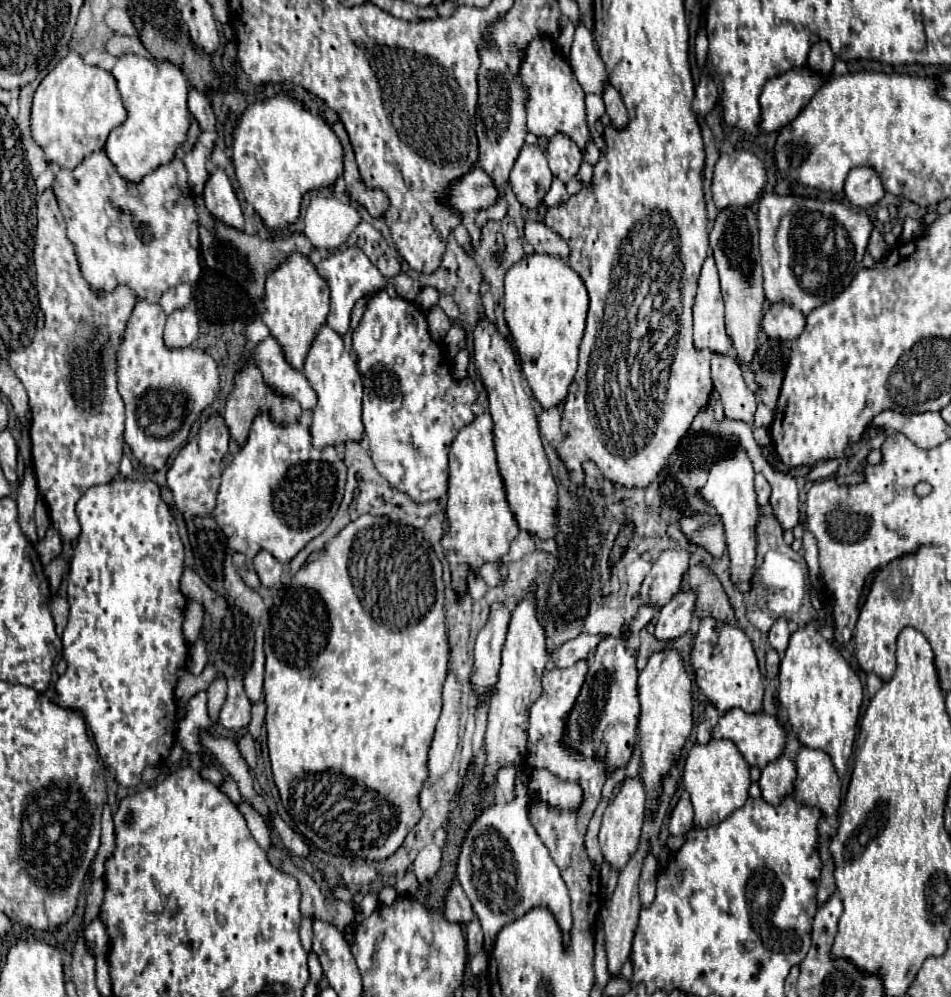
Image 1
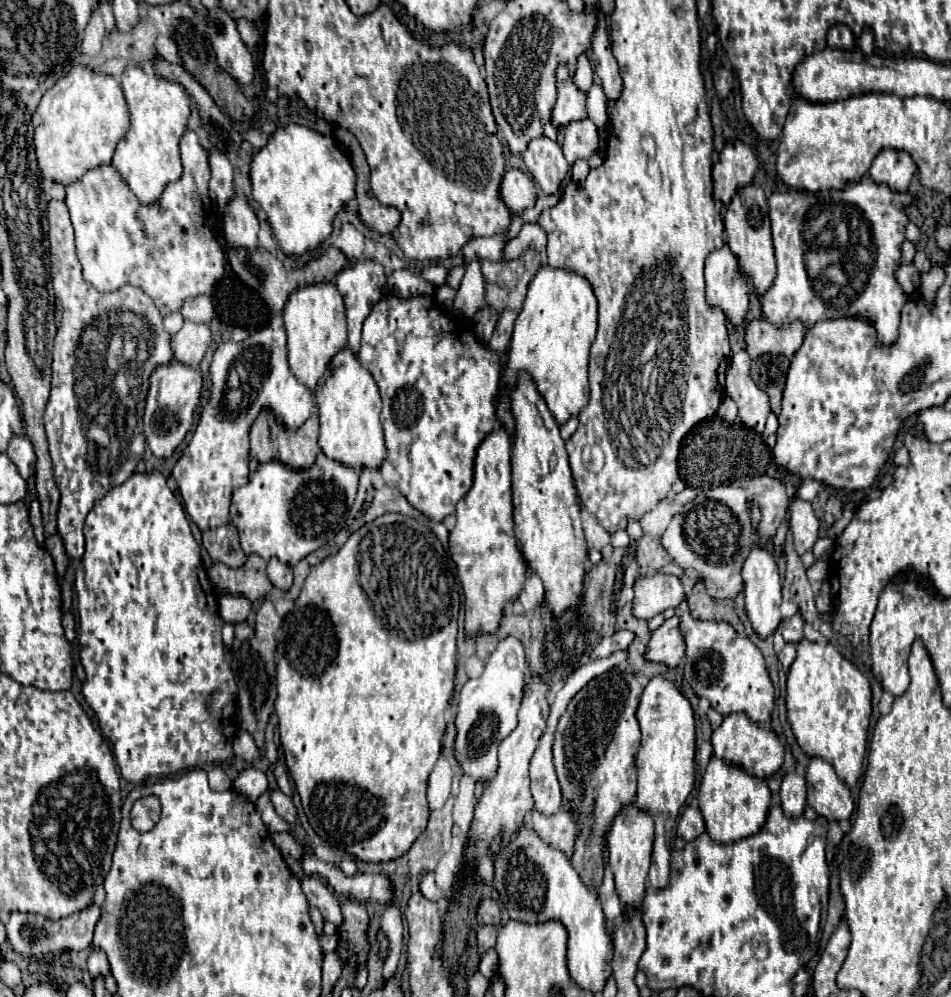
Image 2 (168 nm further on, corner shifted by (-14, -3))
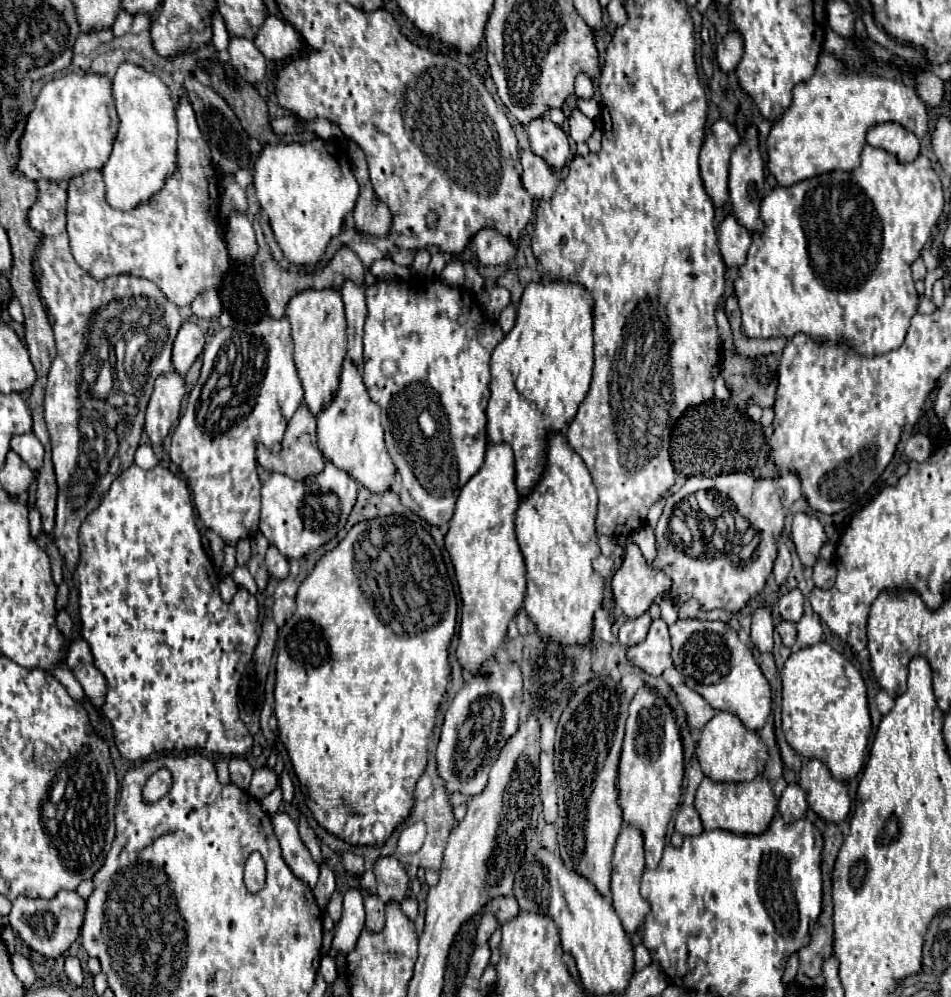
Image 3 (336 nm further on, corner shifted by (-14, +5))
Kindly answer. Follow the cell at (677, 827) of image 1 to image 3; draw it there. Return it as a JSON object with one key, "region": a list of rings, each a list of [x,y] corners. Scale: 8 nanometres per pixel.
{"region":[[[682,805],[678,815],[676,815],[676,821],[674,821],[674,829],[676,833],[680,835],[700,835],[704,829],[702,829],[702,823],[700,823],[700,817],[696,813],[696,809],[692,805]]]}

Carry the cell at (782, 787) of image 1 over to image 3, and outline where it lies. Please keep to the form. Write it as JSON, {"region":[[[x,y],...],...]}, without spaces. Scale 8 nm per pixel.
{"region":[[[798,783],[788,785],[778,801],[778,813],[782,815],[782,819],[786,823],[798,821],[806,817],[806,811],[808,811],[808,803],[806,803],[806,793],[802,791],[802,787]]]}

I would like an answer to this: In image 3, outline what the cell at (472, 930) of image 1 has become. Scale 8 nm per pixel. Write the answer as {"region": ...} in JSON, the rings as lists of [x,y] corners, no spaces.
{"region":[[[484,913],[484,915],[482,915],[482,921],[480,921],[480,925],[478,925],[476,943],[478,943],[478,945],[488,943],[488,939],[490,939],[490,935],[496,931],[496,927],[498,927],[496,917],[494,917],[492,913]]]}

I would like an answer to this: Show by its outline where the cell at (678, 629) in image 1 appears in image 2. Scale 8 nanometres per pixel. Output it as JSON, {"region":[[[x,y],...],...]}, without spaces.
{"region":[[[674,615],[672,619],[666,619],[664,625],[652,633],[652,639],[648,643],[646,659],[654,663],[664,663],[668,667],[676,667],[680,659],[686,655],[686,641],[680,631],[680,617]]]}

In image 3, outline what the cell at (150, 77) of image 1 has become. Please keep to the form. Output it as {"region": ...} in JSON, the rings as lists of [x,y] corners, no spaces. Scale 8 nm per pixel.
{"region":[[[122,63],[112,81],[112,95],[118,113],[118,135],[102,177],[106,185],[106,201],[112,209],[128,211],[156,195],[164,177],[176,169],[176,113],[170,89],[152,73],[132,63]]]}

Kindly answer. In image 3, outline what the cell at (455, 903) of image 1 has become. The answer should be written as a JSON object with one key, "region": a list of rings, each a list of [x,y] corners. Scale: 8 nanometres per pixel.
{"region":[[[498,897],[496,901],[488,903],[488,911],[496,915],[500,925],[504,925],[518,915],[518,901],[514,897]]]}

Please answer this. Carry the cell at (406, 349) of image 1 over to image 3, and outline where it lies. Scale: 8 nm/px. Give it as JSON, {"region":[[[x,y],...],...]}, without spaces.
{"region":[[[436,279],[432,283],[420,283],[420,285],[402,283],[402,281],[376,281],[376,283],[366,287],[366,303],[368,303],[368,317],[366,317],[366,325],[364,325],[362,377],[364,377],[364,385],[366,385],[366,391],[368,391],[370,399],[376,405],[380,405],[380,409],[382,409],[382,427],[384,427],[384,433],[386,433],[386,447],[388,447],[388,453],[390,453],[390,457],[392,457],[392,461],[394,461],[394,465],[396,465],[396,469],[402,477],[400,499],[410,511],[414,511],[426,523],[436,525],[436,527],[444,527],[454,515],[454,505],[456,505],[456,499],[460,495],[460,489],[466,485],[466,481],[474,473],[478,473],[478,469],[484,461],[484,451],[486,451],[486,405],[488,405],[488,399],[490,399],[490,369],[488,369],[488,363],[490,363],[490,357],[492,357],[492,349],[502,341],[504,333],[502,333],[498,323],[492,323],[492,321],[486,319],[486,315],[482,313],[482,307],[476,301],[476,297],[472,297],[466,289],[448,287],[440,279]]]}

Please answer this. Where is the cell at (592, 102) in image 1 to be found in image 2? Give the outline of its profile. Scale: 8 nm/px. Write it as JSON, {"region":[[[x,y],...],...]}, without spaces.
{"region":[[[590,119],[576,121],[566,127],[564,133],[564,157],[570,165],[578,159],[590,159],[598,149],[598,129]]]}

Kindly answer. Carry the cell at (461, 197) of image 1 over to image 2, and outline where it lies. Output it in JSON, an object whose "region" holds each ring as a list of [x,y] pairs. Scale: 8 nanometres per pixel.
{"region":[[[510,169],[504,173],[504,177],[500,181],[500,197],[512,213],[520,213],[526,207],[534,205],[536,185],[526,173]]]}

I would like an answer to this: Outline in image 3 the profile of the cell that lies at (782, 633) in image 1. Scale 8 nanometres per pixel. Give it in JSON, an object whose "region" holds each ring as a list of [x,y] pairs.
{"region":[[[792,589],[786,595],[782,595],[778,601],[778,609],[780,609],[782,619],[796,623],[802,617],[802,603],[804,603],[804,597],[802,597],[800,589]]]}

